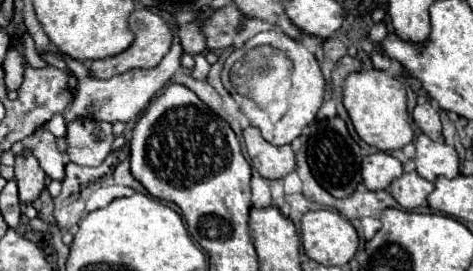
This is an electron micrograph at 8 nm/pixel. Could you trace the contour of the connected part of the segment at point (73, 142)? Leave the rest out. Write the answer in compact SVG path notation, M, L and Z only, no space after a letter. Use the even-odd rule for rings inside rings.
M78 117L68 123L68 155L72 163L96 167L110 153L114 135L112 125L104 121L92 121L86 117Z

